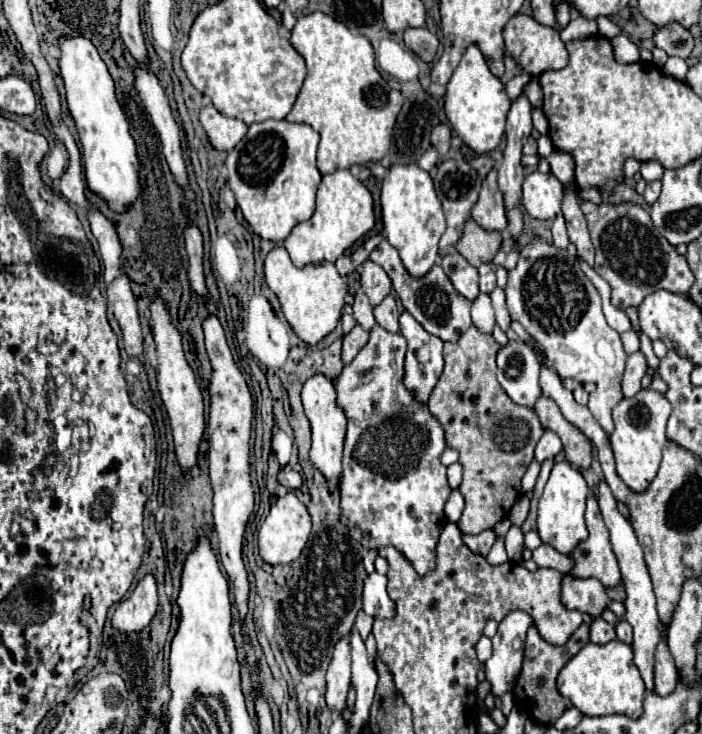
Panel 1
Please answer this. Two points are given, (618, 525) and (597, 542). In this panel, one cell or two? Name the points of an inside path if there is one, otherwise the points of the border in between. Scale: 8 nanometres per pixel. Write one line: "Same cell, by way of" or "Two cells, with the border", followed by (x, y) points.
Two cells, with the border (596, 493), (605, 526), (609, 529), (610, 543), (615, 553), (616, 561), (618, 561), (622, 583)

